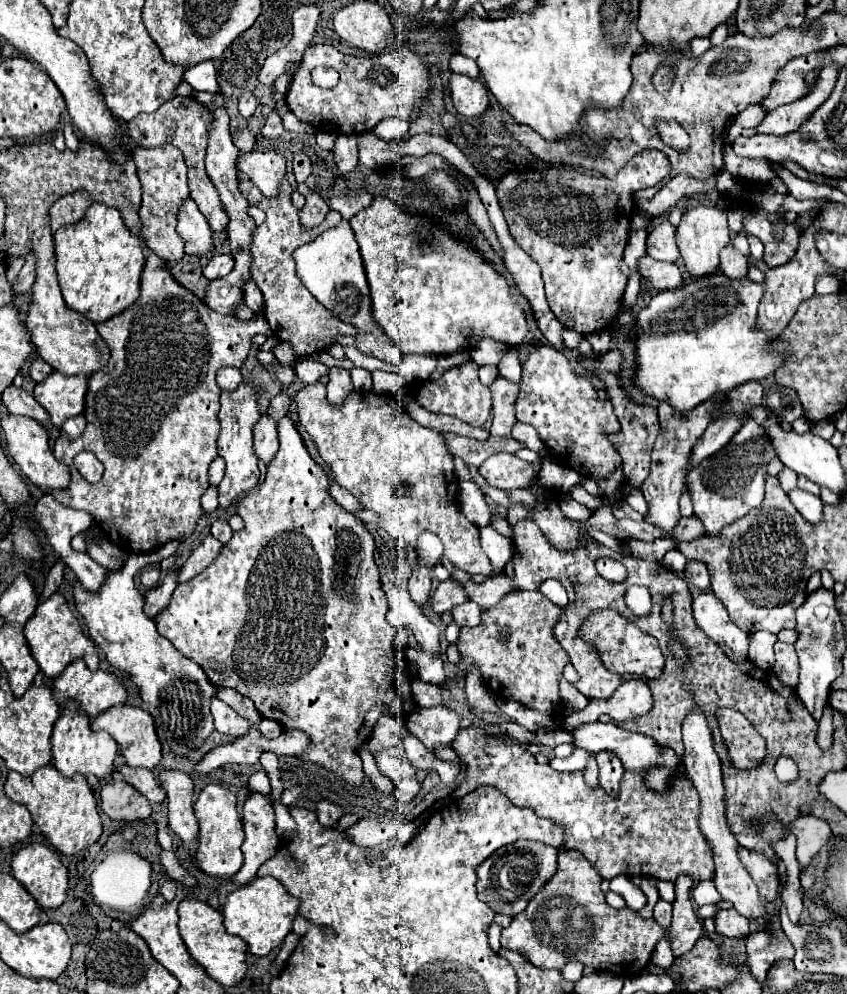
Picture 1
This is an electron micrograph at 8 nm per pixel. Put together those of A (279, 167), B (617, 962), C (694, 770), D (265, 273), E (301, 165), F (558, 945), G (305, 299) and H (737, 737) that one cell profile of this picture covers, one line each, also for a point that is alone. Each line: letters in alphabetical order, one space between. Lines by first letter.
A
B F
C
D G
E
H

